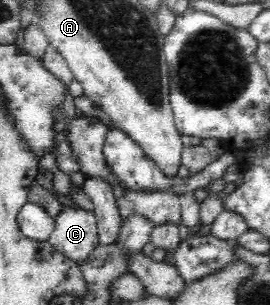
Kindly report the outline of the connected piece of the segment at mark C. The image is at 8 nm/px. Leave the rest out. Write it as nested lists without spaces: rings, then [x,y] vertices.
[[[62,205],[49,243],[76,264],[84,264],[99,244],[97,219],[91,211]]]

